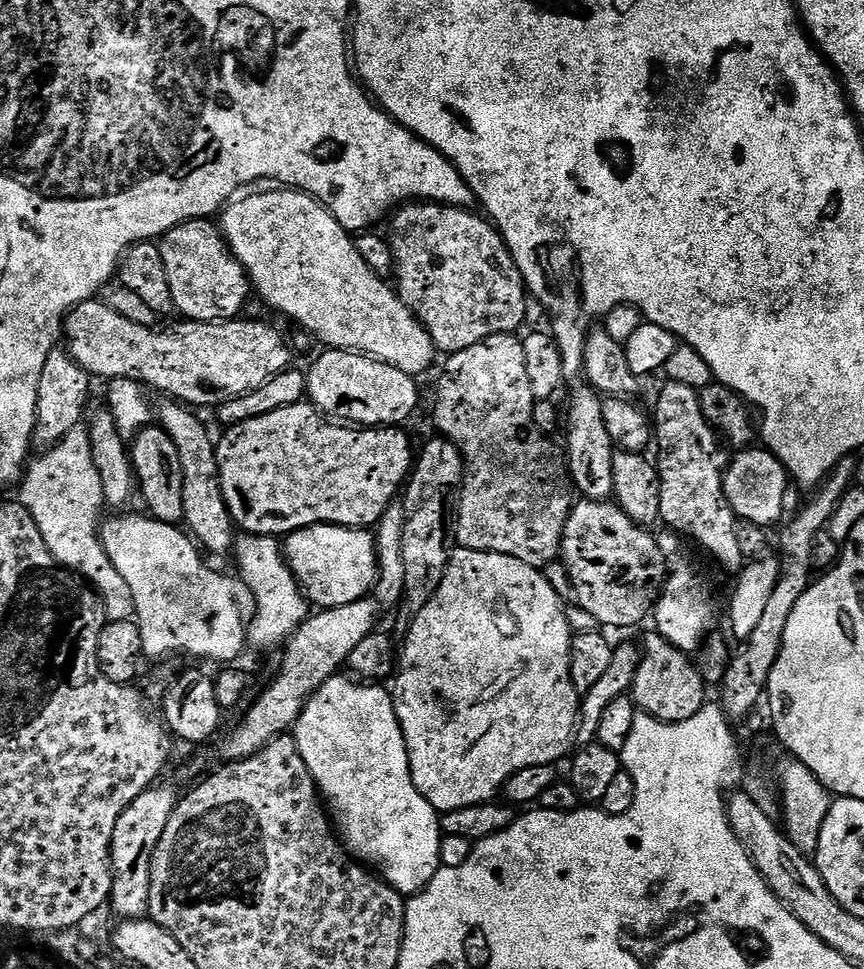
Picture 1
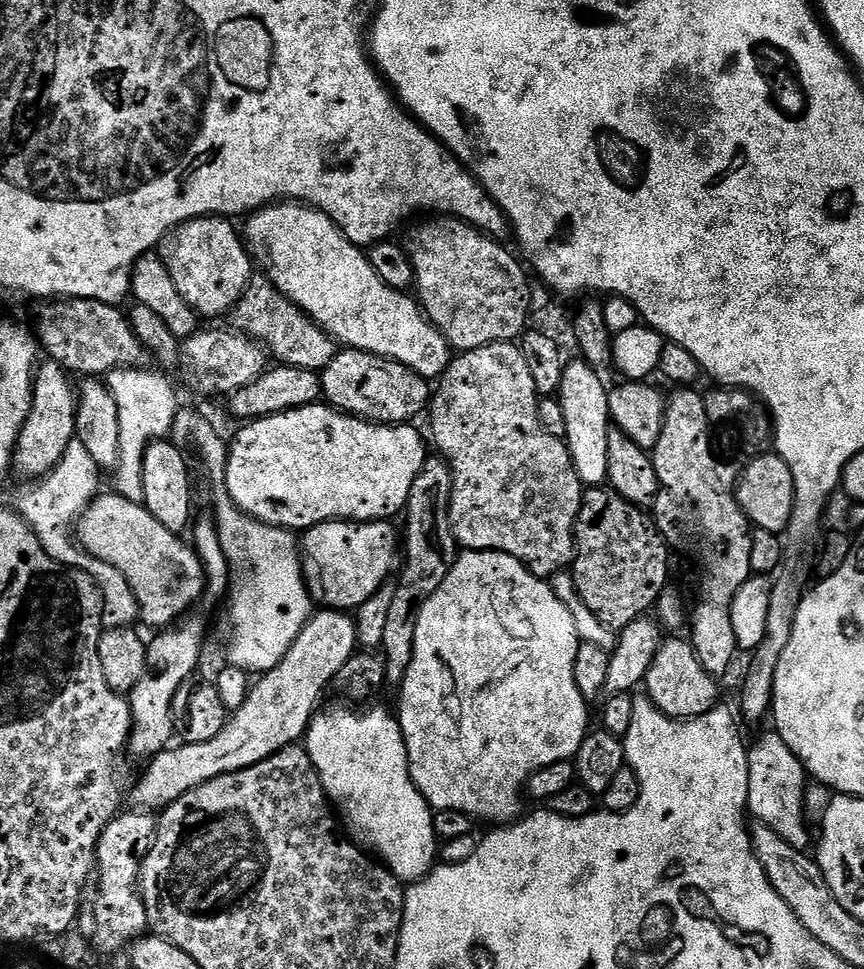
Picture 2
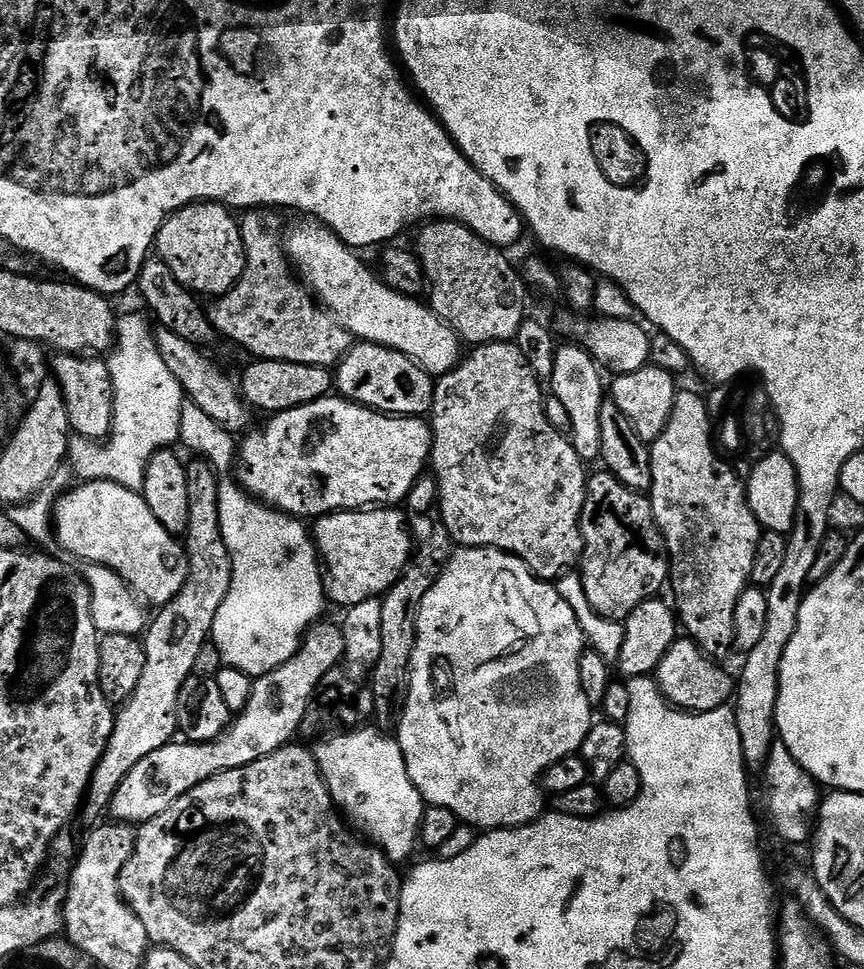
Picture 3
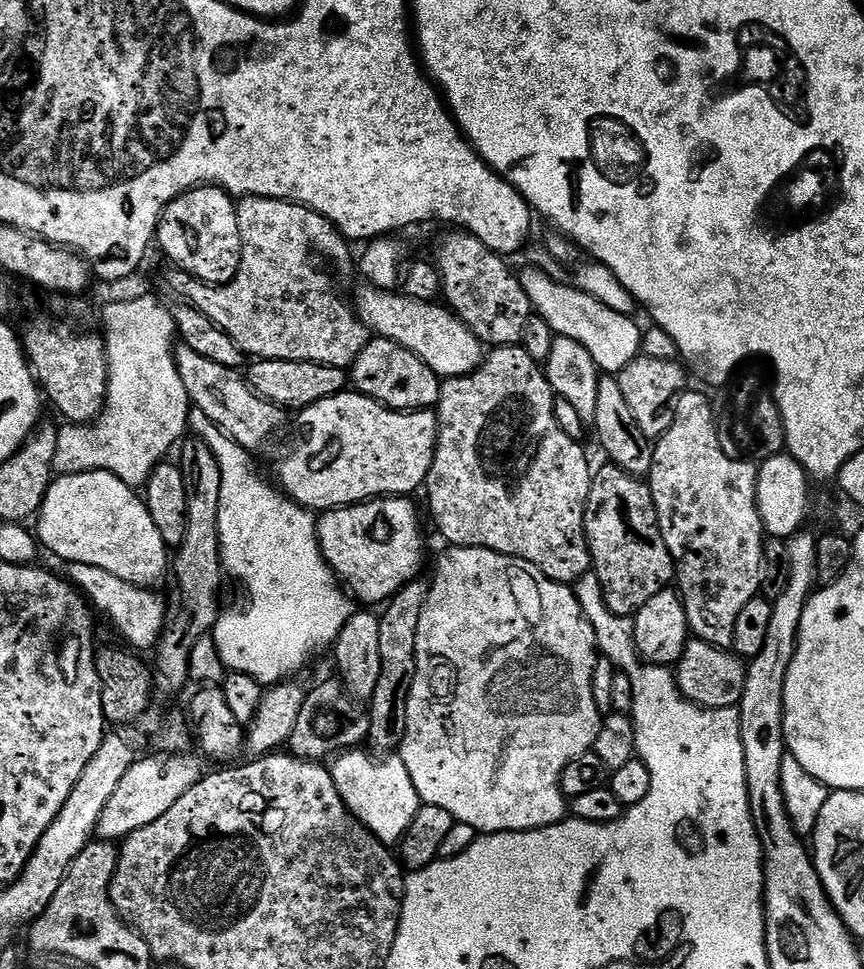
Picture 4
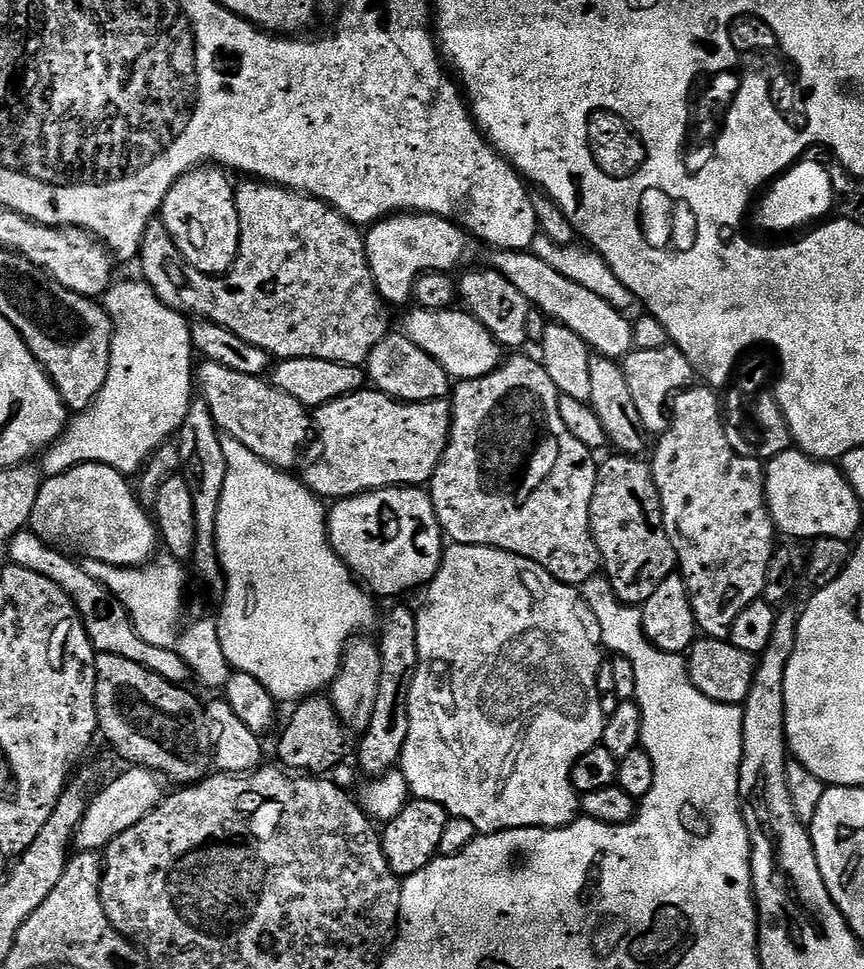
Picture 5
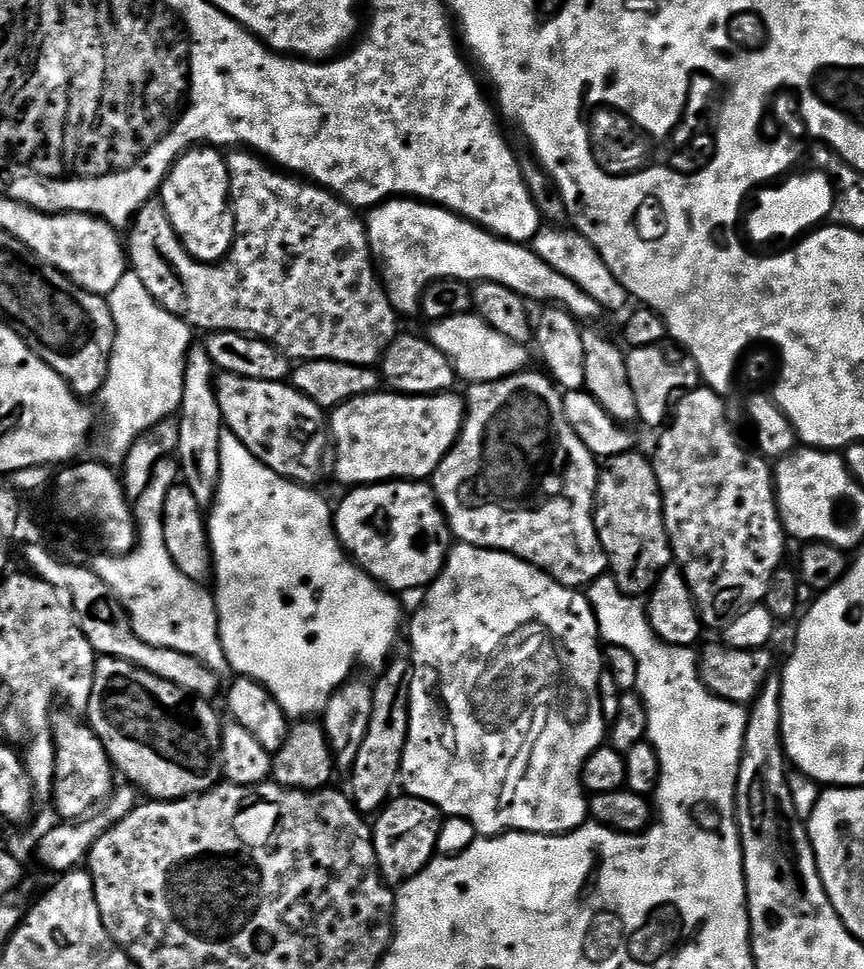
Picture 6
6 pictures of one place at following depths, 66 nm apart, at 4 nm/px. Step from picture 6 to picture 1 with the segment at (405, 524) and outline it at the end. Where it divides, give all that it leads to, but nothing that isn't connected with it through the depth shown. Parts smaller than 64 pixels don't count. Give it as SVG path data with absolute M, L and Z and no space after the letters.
M315 524L289 532L282 547L304 599L317 609L350 606L365 599L376 584L376 538L367 528Z

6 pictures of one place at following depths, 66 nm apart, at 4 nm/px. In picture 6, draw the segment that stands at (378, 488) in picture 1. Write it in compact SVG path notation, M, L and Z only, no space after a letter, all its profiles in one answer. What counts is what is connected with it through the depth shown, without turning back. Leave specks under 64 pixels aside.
M391 390L372 392L368 396L359 396L353 400L347 400L345 404L339 404L330 412L330 440L334 445L334 456L336 452L336 480L347 486L363 486L366 484L386 484L394 480L414 480L417 482L427 481L436 472L436 468L446 458L446 454L456 445L460 431L464 425L464 414L466 411L466 400L463 395L456 396L455 391L440 392L436 396L405 396Z

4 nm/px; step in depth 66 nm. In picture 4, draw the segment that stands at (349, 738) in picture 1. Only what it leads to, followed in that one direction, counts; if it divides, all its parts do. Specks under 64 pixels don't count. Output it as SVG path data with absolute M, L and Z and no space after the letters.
M349 750L331 761L330 771L342 802L346 802L354 818L358 818L358 822L362 822L362 826L366 826L384 844L399 845L422 803L414 790L414 782L410 782L410 770L406 770L399 755L373 758L367 751Z

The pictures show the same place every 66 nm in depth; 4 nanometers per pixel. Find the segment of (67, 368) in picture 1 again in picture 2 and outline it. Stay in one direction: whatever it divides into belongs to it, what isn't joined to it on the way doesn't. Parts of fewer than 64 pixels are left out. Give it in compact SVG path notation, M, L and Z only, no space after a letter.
M48 358L37 367L32 383L30 414L18 436L16 450L12 454L12 472L25 476L28 482L36 482L57 466L72 440L77 439L76 419L80 394L73 373L56 359Z

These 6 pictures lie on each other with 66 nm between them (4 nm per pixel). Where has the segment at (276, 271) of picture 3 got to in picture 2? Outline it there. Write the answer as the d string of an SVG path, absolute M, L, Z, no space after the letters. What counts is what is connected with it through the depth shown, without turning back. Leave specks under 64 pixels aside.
M271 283L249 284L244 297L234 309L235 327L257 339L280 364L292 364L295 368L322 370L338 351L333 340L316 321L311 320L301 308Z

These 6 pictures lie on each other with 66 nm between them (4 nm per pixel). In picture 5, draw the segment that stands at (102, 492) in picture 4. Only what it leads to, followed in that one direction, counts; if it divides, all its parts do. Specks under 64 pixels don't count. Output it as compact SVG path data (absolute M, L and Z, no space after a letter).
M105 464L74 466L66 470L66 474L47 477L38 490L38 502L34 502L30 530L53 548L77 557L86 556L89 561L112 564L118 568L139 568L147 565L155 557L152 555L156 552L156 544L158 548L158 529L153 517L137 499L133 485L128 483L129 477Z

